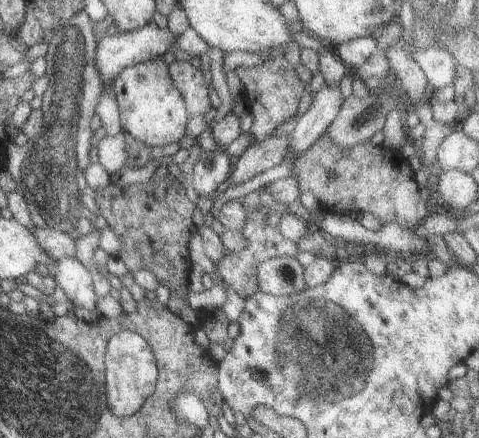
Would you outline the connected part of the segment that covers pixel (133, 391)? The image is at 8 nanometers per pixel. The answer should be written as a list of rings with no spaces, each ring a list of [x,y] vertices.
[[[124,330],[107,341],[103,362],[105,399],[109,413],[119,418],[132,415],[154,391],[156,364],[152,350],[137,333]]]

